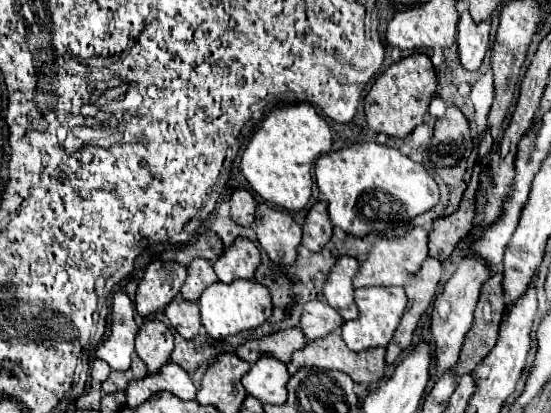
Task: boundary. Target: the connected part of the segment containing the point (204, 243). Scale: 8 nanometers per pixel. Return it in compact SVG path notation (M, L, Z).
M206 230L206 232L202 232L202 234L198 236L198 240L196 240L194 244L190 244L190 246L186 246L186 248L182 248L182 250L172 252L172 258L174 258L176 262L188 266L188 264L190 264L194 258L198 258L198 256L206 258L208 262L214 262L216 258L220 258L222 252L224 252L222 240L220 240L212 230Z

